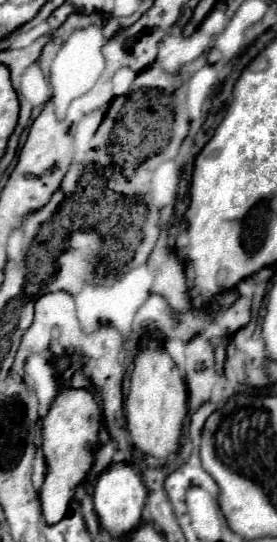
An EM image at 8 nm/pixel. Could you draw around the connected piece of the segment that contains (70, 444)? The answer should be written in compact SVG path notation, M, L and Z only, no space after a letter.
M57 386L57 394L51 402L47 416L43 418L43 428L41 428L41 440L43 440L41 448L47 458L47 476L39 492L39 500L47 524L55 524L67 514L67 504L73 500L75 488L83 482L85 474L93 464L99 426L101 426L101 408L87 388Z

